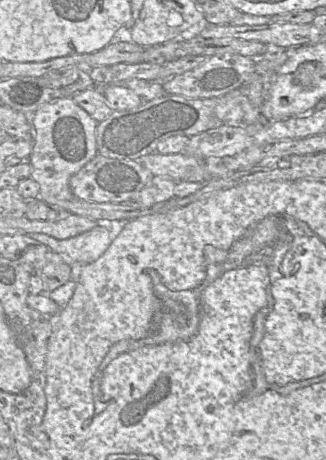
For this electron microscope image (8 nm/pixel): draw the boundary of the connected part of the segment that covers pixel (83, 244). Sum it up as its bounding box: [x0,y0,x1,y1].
[26,223,111,264]

